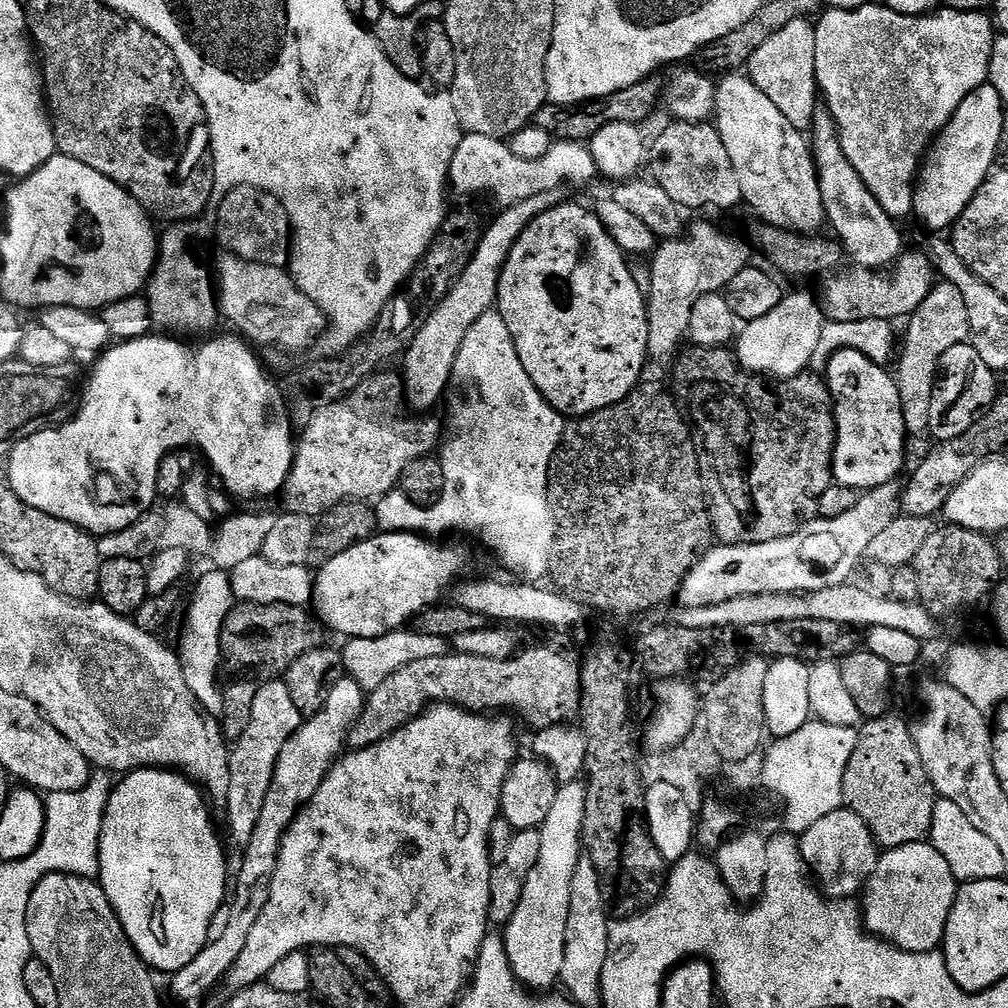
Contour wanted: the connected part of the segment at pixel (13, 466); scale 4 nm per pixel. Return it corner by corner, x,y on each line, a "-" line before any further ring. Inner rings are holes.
149,334
139,336
133,340
122,340
113,343
95,357
96,365
92,368
92,377
88,380
88,385
83,385
82,399
78,407
68,421
58,424
55,428
43,428
41,432
35,432
19,440
13,446
11,452
6,457
8,463
8,476
6,482
26,502
26,506
34,506
34,510
42,510
42,514
50,514
54,518
62,518
71,524
77,524
89,534
103,534
106,532
117,532
142,518
142,514
153,511
154,502
157,503
156,479
158,478
158,466
165,456
175,453
176,448
188,448
191,444
196,444
204,436
204,427
208,420
204,417
204,412
216,412
216,464
220,467
220,476
224,479
223,487
228,496
240,500
264,500
267,496
283,493
284,483
292,469
292,463
296,457
296,440
294,439
294,427
286,415
285,405
282,403
282,392
275,384
272,385
270,377
264,373
264,368
260,365
260,360
251,352
243,339
232,336
220,336
217,340
208,340
205,344
200,344
196,349
190,345
183,344
183,339
173,338
168,334

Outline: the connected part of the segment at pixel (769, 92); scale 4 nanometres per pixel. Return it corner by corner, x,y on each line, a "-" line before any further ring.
812,20
790,22
790,26
778,30
758,50
754,50
754,58
746,65
747,75
778,106
778,110
799,132
807,133
814,122
814,114
818,107
818,89
816,71
814,70
814,34
816,26

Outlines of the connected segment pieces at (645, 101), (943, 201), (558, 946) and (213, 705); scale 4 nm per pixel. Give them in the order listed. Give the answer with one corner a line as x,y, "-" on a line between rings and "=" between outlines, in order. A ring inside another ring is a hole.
649,78
630,86
626,90
618,90
614,94
604,96
600,100
590,100
579,106
561,106
551,102
538,110
534,121
535,127
546,130
556,140
575,140
577,142
591,141
592,137
602,130
602,126
610,126
610,122
630,122
643,125
644,120
652,116
656,103
661,103
662,88
655,84
655,79
=
990,82
986,83
978,90
966,94
962,106
954,110
950,122
932,141
920,166
912,203
915,219
920,219
926,227
951,229
956,219
970,206
970,202
976,197
985,180
992,175
1000,151
1002,122
1006,119
1004,108
1006,108
1006,102
1000,97
998,89
=
580,782
560,784
557,787
554,806
550,806
546,822
538,829
542,838
542,851
538,854
538,862
534,870
530,870
530,878
526,878
526,886
522,886
522,898
502,932
504,953
508,955
508,965
512,968
512,974
528,990
555,989
552,987
557,987
562,974
562,958
566,954
566,926
570,922
570,886
574,886
574,870
578,870
578,862
582,858
582,833
587,797
587,787
=
213,570
208,572
196,584
196,593
192,596
192,605
188,608
188,621
184,624
184,649
179,649
180,665
184,667
186,674
186,686
190,686
196,701
209,716
216,718
221,715
223,710
223,691
221,681
212,684
212,664
208,664
208,656
212,656
212,648
216,648
216,632
212,628
200,628
200,624
216,624
216,620
226,622
232,607
228,605
228,590
232,587
232,577
227,571
-
196,640
204,640
204,648
196,652

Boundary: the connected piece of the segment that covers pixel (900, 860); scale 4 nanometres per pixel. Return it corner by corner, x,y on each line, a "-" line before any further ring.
914,842
889,848
883,853
867,884
862,889
862,915
869,933
907,952
934,952
944,943
946,922
956,901
958,881
950,862
930,842

